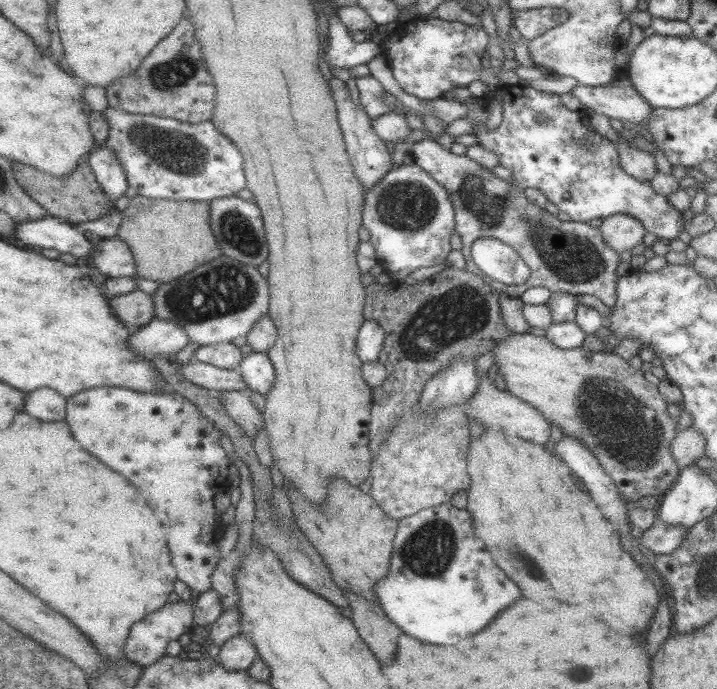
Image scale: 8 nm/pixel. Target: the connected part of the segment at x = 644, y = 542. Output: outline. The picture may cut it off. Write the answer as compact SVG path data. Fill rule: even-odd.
M657 521L651 528L643 531L638 544L650 550L653 555L671 554L687 534L689 527L673 527Z

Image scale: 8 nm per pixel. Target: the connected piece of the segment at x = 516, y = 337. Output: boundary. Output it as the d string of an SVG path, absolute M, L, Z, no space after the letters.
M511 333L505 338L499 339L496 345L490 349L490 352L492 352L494 357L493 362L497 367L496 372L502 376L505 383L504 390L515 396L515 398L530 404L537 412L541 413L541 416L550 423L550 426L557 426L562 434L577 439L587 450L590 450L591 454L598 460L601 468L611 477L612 482L615 483L616 491L623 496L623 500L629 502L630 505L634 505L643 497L657 497L660 499L668 492L668 488L674 483L680 470L674 463L670 453L670 442L677 434L675 430L677 419L673 420L666 413L668 403L659 395L655 385L643 379L642 371L631 367L627 361L616 355L610 347L599 352L591 352L580 346L561 350L554 344L551 344L544 336L535 336L530 333Z

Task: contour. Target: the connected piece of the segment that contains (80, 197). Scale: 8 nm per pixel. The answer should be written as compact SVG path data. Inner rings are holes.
M79 160L76 167L63 176L48 175L26 164L10 161L10 171L17 184L37 203L48 215L77 225L81 222L98 219L107 214L113 204L99 188L91 168L85 160Z

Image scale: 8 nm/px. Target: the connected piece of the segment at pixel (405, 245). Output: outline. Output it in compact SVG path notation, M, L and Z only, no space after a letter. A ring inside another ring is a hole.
M412 163L392 167L363 192L362 200L362 227L368 230L368 243L378 262L384 267L386 278L402 281L421 266L433 266L445 260L451 250L449 238L456 232L453 203L449 193L419 166Z

